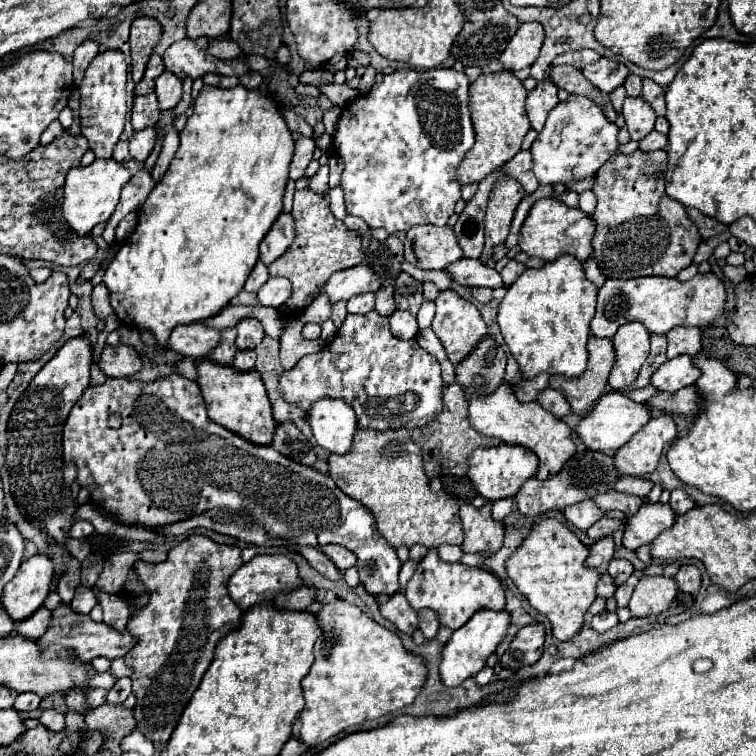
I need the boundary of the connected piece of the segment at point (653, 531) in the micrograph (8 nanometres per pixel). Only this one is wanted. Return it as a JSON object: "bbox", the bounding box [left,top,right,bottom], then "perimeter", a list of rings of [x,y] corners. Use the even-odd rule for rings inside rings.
{"bbox":[624,503,676,549],"perimeter":[[[644,503],[636,515],[632,515],[624,531],[624,547],[638,549],[640,545],[652,543],[662,531],[670,529],[676,523],[676,513],[670,505],[662,503]]]}

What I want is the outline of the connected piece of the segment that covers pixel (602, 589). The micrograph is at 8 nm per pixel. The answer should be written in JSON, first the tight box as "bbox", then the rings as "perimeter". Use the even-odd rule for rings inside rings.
{"bbox":[596,573,616,599],"perimeter":[[[604,573],[604,575],[602,575],[602,579],[600,579],[600,583],[598,583],[598,587],[596,587],[598,597],[608,599],[608,597],[612,597],[612,595],[614,595],[614,591],[616,591],[616,583],[612,581],[612,577],[608,577],[608,573]]]}

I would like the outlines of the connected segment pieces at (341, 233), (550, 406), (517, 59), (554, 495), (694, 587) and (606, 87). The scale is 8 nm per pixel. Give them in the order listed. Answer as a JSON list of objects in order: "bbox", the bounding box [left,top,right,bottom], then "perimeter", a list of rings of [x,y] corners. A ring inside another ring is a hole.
[{"bbox":[268,189,364,315],"perimeter":[[[312,189],[296,191],[292,215],[294,215],[296,233],[298,233],[296,241],[282,257],[278,257],[274,263],[268,265],[272,277],[278,275],[278,277],[288,277],[292,281],[294,293],[282,307],[284,315],[300,313],[306,307],[310,295],[314,295],[334,271],[356,267],[364,261],[362,235],[352,233],[342,221],[338,221],[332,215],[328,193],[320,195],[320,193],[312,193]]]},{"bbox":[536,389,570,419],"perimeter":[[[546,389],[544,393],[540,393],[540,397],[536,399],[546,411],[550,411],[550,413],[554,413],[554,417],[558,417],[558,419],[562,419],[566,413],[570,413],[570,405],[568,405],[568,401],[562,397],[562,393],[560,391],[556,391],[556,389]]]},{"bbox":[500,23,544,71],"perimeter":[[[522,23],[516,35],[510,39],[508,47],[500,55],[500,61],[506,71],[520,71],[532,65],[538,59],[540,47],[544,41],[544,27],[540,23]]]},{"bbox":[514,451,622,515],"perimeter":[[[580,451],[576,455],[572,455],[560,473],[556,473],[554,477],[546,479],[546,481],[538,481],[538,479],[528,479],[520,491],[516,493],[514,501],[520,509],[520,513],[524,515],[542,515],[546,511],[562,511],[564,507],[568,505],[576,505],[584,499],[594,499],[596,493],[606,493],[606,491],[612,491],[616,481],[620,479],[622,475],[618,473],[618,469],[614,467],[614,457],[612,455],[606,455],[602,451]]]},{"bbox":[674,565,702,595],"perimeter":[[[682,565],[682,567],[678,569],[678,573],[674,575],[674,579],[676,579],[676,583],[678,583],[678,589],[684,591],[684,593],[690,593],[690,595],[696,595],[696,593],[698,593],[700,581],[702,581],[700,571],[698,571],[698,567],[694,567],[694,565]]]},{"bbox":[582,57,628,93],"perimeter":[[[600,57],[596,63],[590,63],[582,69],[584,77],[596,85],[600,91],[610,93],[612,89],[616,89],[618,85],[624,83],[624,79],[628,77],[628,67],[624,63],[612,61],[612,59],[604,59]]]}]

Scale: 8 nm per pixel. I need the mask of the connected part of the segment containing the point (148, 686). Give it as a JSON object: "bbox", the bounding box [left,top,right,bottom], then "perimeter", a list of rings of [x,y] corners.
{"bbox":[124,535,242,747],"perimeter":[[[190,535],[184,541],[180,541],[176,547],[168,551],[166,561],[162,563],[144,563],[136,561],[132,565],[134,573],[138,575],[138,581],[144,585],[148,603],[146,605],[134,605],[130,619],[128,619],[128,633],[136,639],[136,645],[124,655],[126,665],[132,669],[132,693],[136,695],[136,707],[134,707],[134,719],[136,729],[148,737],[156,747],[166,747],[170,741],[170,735],[174,727],[178,725],[178,719],[188,705],[192,693],[196,691],[204,671],[208,669],[216,643],[230,631],[236,629],[242,617],[240,607],[230,599],[226,583],[242,565],[240,561],[240,549],[234,545],[218,545],[212,539],[204,535]]]}

